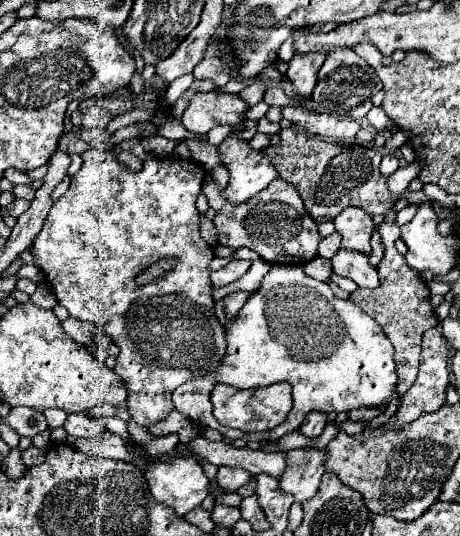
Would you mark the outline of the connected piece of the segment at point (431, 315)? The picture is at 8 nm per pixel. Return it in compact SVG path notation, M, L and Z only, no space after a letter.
M393 207L388 211L385 222L378 226L379 234L381 234L382 243L385 246L385 257L377 267L379 273L379 287L377 289L357 289L349 295L349 299L353 303L357 303L369 317L373 317L381 329L387 333L389 341L395 347L395 365L397 365L397 375L399 375L399 385L397 391L405 393L419 371L419 353L421 353L421 337L427 329L435 327L439 323L429 297L431 291L427 287L427 283L419 277L417 271L409 269L405 257L395 249L395 242L401 238L400 228L394 223L396 212Z

